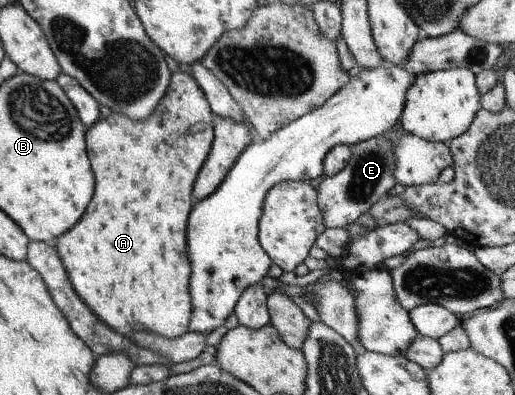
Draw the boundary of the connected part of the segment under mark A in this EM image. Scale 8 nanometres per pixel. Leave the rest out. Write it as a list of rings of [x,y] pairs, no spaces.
[[[178,70],[170,72],[168,87],[165,89],[154,111],[145,120],[134,121],[123,113],[112,112],[105,119],[93,123],[85,131],[85,148],[96,181],[96,189],[94,189],[94,195],[92,195],[84,215],[80,217],[80,221],[72,229],[68,229],[68,233],[59,235],[54,247],[58,249],[57,254],[60,255],[61,264],[66,269],[66,275],[68,275],[68,279],[72,283],[72,289],[76,291],[75,294],[84,299],[85,306],[90,308],[91,312],[95,313],[101,322],[104,322],[112,331],[126,336],[128,339],[130,332],[136,330],[151,331],[170,339],[178,337],[181,333],[187,331],[187,323],[191,312],[188,293],[191,271],[186,257],[184,227],[186,227],[186,217],[188,217],[188,213],[194,205],[191,199],[191,189],[198,170],[208,155],[213,140],[213,116],[209,103],[194,78],[190,73]]]

